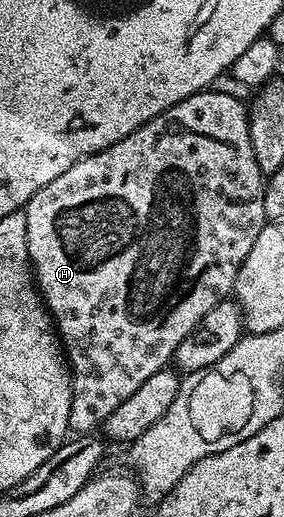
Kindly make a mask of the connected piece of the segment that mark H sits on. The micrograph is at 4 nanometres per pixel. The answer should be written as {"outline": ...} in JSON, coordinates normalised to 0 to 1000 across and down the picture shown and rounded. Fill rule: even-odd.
{"outline":[[[722,174],[690,178],[669,190],[599,205],[599,213],[556,221],[528,236],[486,244],[486,251],[472,251],[472,259],[444,259],[444,267],[430,267],[430,275],[401,275],[401,282],[338,294],[324,302],[296,302],[275,313],[261,313],[261,321],[246,321],[246,329],[232,329],[232,337],[204,337],[204,344],[190,344],[190,352],[148,360],[148,368],[134,368],[134,375],[120,375],[120,383],[99,387],[81,412],[92,422],[92,468],[106,484],[127,555],[137,557],[144,573],[155,574],[155,588],[187,615],[201,642],[211,646],[211,663],[225,667],[225,685],[239,708],[254,716],[254,768],[246,770],[246,816],[239,826],[257,838],[335,838],[373,816],[373,809],[387,809],[387,801],[401,801],[401,793],[415,793],[415,785],[430,785],[430,778],[444,778],[444,770],[458,770],[458,762],[472,762],[472,754],[486,754],[486,747],[500,747],[500,739],[514,739],[514,731],[528,731],[528,723],[556,723],[556,716],[595,710],[599,698],[616,691],[627,677],[627,662],[641,662],[641,654],[655,654],[655,646],[669,646],[669,638],[683,638],[683,631],[697,631],[697,623],[711,623],[711,615],[725,615],[725,607],[739,600],[754,600],[754,592],[768,592],[768,584],[799,580],[820,571],[817,555],[838,538],[838,522],[852,515],[852,507],[866,507],[866,491],[880,491],[894,466],[908,462],[908,453],[930,443],[937,431],[930,414],[933,354],[930,335],[908,329],[908,313],[894,313],[894,282],[880,282],[880,244],[873,242],[873,209],[863,195],[817,190],[799,182]]]}

